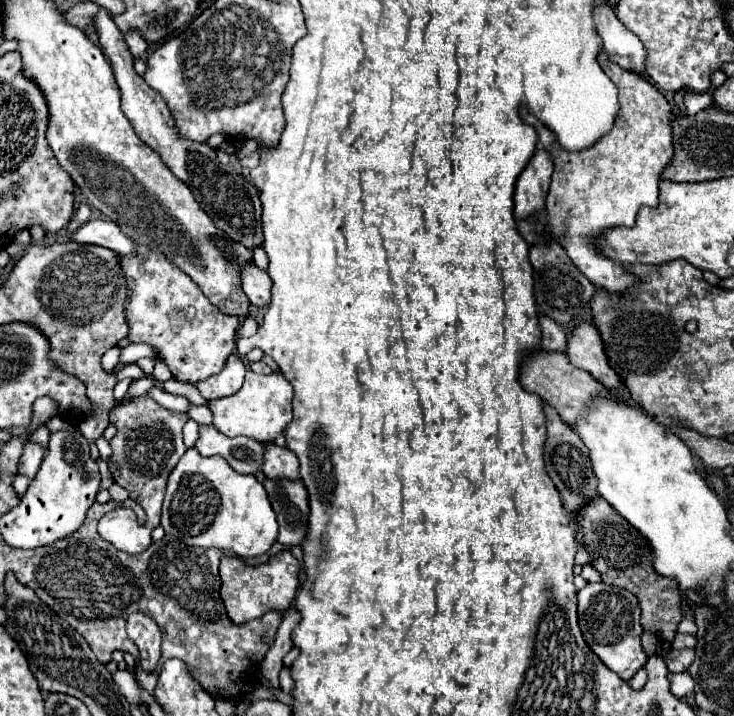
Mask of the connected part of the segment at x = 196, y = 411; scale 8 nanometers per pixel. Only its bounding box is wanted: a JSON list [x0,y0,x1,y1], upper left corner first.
[189,406,213,424]

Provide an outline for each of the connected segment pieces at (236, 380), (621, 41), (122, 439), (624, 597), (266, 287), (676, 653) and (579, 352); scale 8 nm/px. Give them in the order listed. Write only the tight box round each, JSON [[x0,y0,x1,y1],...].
[[197,354,245,400],[593,2,645,74],[109,394,179,530],[577,582,647,680],[241,262,271,306],[665,648,695,673],[565,322,621,388]]

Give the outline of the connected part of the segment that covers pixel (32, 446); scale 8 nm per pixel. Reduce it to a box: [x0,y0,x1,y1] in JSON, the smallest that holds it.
[19,442,45,478]

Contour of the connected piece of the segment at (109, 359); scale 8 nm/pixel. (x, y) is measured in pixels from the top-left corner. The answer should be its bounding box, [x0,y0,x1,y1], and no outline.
[103,348,119,372]

